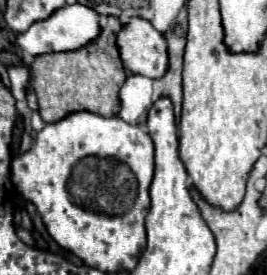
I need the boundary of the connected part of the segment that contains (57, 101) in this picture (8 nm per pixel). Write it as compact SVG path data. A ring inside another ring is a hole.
M110 16L106 28L90 44L72 52L36 56L32 64L34 90L38 94L40 116L46 122L58 122L60 118L66 118L68 114L80 112L80 110L96 112L102 116L116 116L120 112L118 92L126 80L126 70L116 46L116 34L120 32L120 28L122 28L120 20Z

